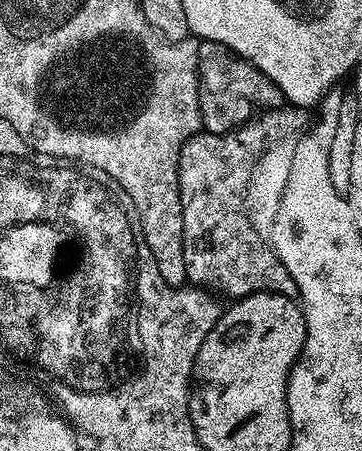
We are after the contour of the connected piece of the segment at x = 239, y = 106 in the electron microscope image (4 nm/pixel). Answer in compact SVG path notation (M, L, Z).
M202 41L197 54L197 76L199 77L199 109L201 125L212 135L222 135L245 126L250 119L266 109L286 106L285 94L254 63L224 47L222 43Z

